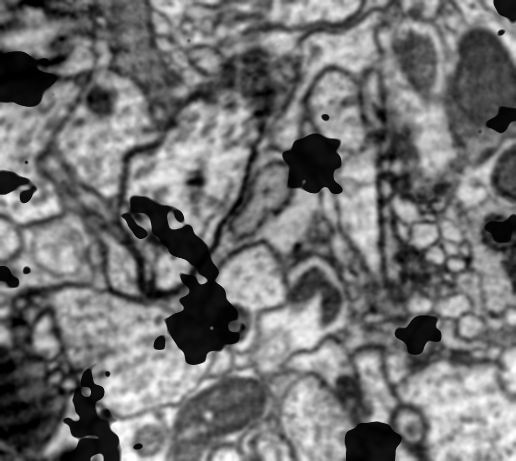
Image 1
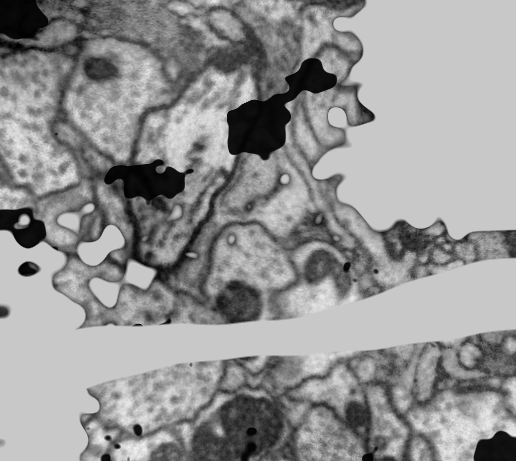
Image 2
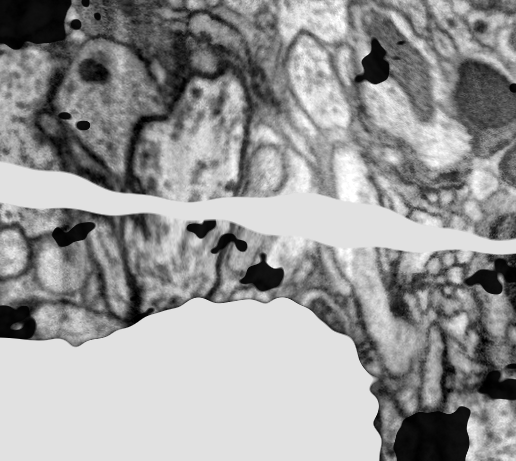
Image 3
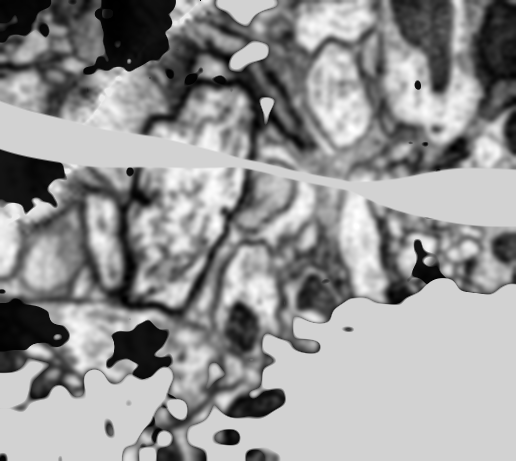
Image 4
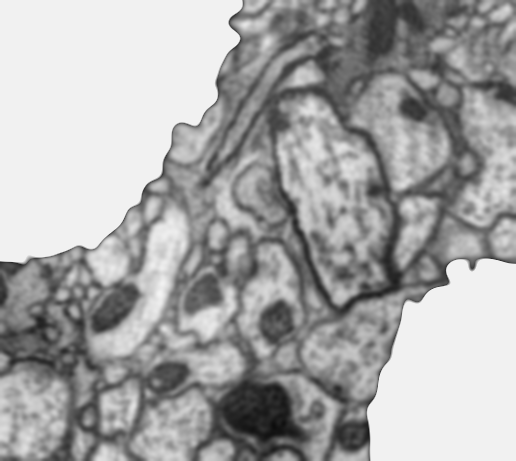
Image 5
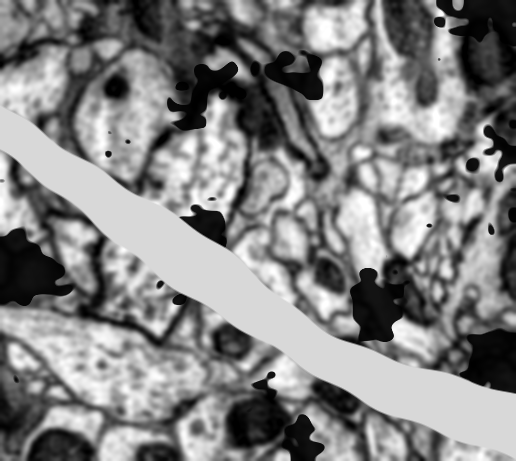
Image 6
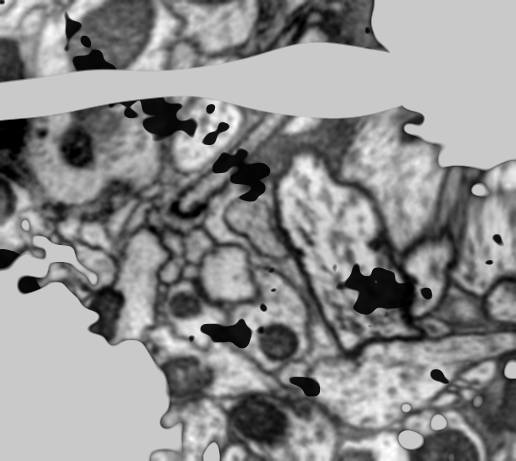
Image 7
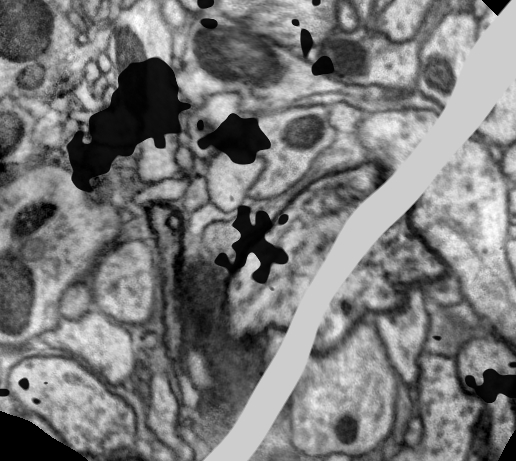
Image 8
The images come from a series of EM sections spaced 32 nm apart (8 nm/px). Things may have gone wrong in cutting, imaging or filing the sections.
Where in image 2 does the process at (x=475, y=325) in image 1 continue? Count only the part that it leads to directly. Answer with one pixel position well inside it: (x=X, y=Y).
(x=470, y=354)

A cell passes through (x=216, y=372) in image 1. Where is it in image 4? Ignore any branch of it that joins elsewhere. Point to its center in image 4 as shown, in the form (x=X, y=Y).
(x=233, y=370)

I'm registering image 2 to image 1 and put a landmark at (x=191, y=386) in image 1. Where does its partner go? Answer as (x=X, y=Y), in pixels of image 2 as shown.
(x=205, y=401)

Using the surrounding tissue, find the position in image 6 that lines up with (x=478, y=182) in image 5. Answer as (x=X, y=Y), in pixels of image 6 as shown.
(x=17, y=195)

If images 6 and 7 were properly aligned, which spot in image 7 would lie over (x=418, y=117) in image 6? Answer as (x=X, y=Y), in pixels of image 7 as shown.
(x=88, y=173)

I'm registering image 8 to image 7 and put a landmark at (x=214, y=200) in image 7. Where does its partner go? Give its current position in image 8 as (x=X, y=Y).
(x=184, y=235)

